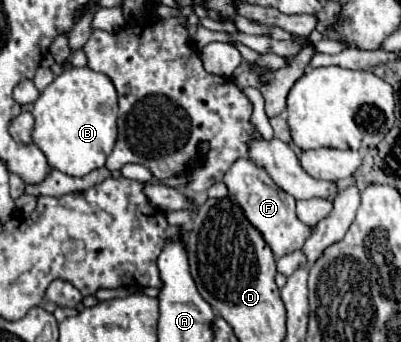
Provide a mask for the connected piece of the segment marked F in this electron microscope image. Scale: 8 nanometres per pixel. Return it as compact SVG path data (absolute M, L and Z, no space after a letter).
M239 158L235 164L227 170L223 176L223 182L229 190L229 198L233 204L237 204L247 220L261 232L269 248L273 250L275 258L281 258L285 254L291 254L303 246L307 236L311 234L311 228L305 226L297 216L295 216L295 198L283 192L271 176L267 176L267 170L259 168L251 158Z

